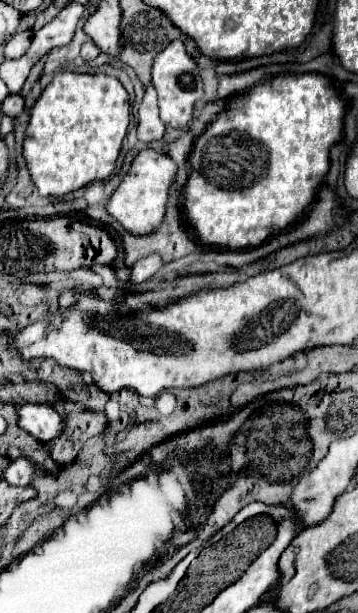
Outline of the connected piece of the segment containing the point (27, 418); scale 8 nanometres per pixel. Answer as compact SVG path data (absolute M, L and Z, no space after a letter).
M20 404L16 408L18 424L40 442L50 442L60 436L62 416L48 404Z

